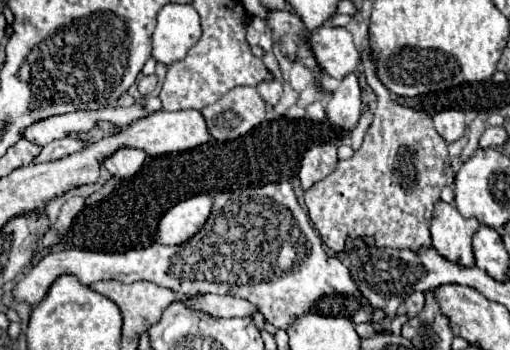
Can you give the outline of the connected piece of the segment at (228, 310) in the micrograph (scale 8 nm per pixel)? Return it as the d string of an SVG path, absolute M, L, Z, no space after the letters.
M207 293L201 299L191 299L191 297L181 297L181 301L187 301L189 307L195 311L209 313L213 317L251 317L257 307L245 299L237 299L231 295L211 295Z

